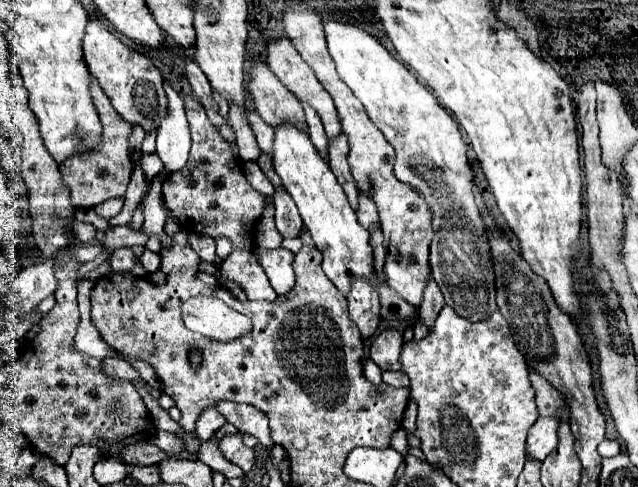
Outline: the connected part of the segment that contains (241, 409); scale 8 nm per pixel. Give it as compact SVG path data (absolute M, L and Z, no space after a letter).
M219 402L217 410L229 420L229 424L233 424L237 428L239 434L251 434L255 436L269 452L273 450L275 442L271 440L269 434L269 424L267 424L267 416L263 412L259 412L253 406L241 406L237 402Z

